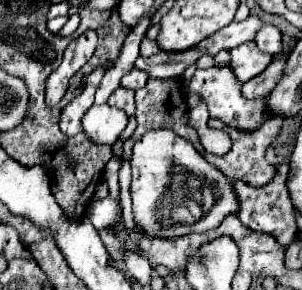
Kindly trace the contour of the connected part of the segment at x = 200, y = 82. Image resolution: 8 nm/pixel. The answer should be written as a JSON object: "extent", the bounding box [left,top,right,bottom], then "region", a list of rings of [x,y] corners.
{"extent":[190,65,270,133],"region":[[[216,65],[210,69],[196,69],[196,73],[190,81],[190,89],[194,93],[198,93],[200,97],[204,97],[210,117],[220,119],[226,125],[234,125],[234,129],[252,133],[270,117],[270,113],[266,113],[266,97],[246,99],[246,97],[242,97],[240,87],[242,87],[242,83],[236,79],[236,75],[230,67],[216,67]]]}

